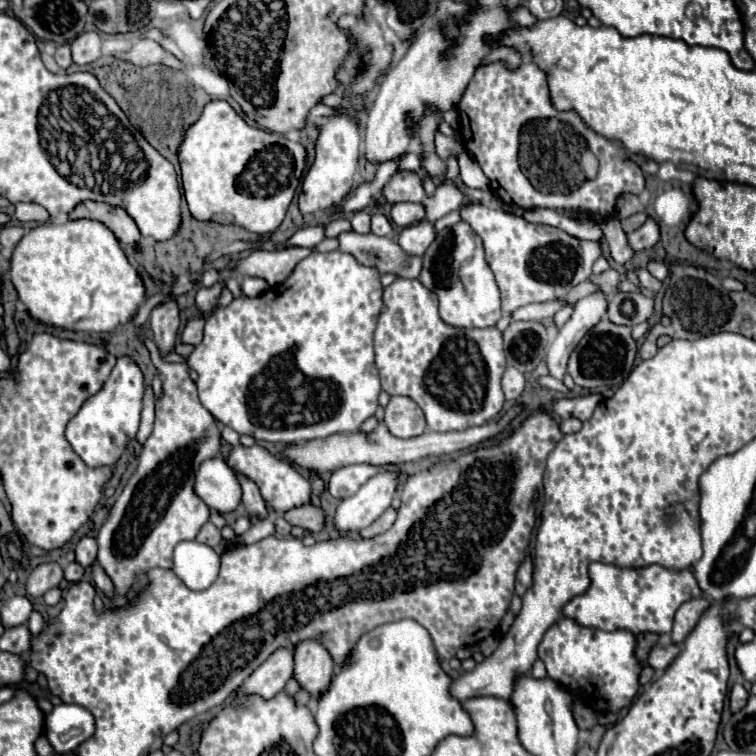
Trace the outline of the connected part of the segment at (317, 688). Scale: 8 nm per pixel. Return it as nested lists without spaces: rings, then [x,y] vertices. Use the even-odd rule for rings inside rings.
[[[314,640],[300,642],[294,652],[294,678],[310,696],[320,696],[332,682],[334,662],[328,650]]]

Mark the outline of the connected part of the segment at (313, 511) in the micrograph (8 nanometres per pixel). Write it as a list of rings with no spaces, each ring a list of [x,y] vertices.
[[[312,504],[300,506],[300,508],[292,508],[290,512],[284,514],[284,518],[292,524],[292,526],[302,526],[310,532],[318,532],[324,524],[324,512]]]

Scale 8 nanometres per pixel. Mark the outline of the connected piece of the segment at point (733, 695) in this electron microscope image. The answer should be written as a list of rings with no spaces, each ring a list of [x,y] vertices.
[[[734,684],[730,690],[730,710],[738,712],[740,708],[744,708],[748,698],[750,698],[750,694],[746,692],[746,688],[742,684]]]

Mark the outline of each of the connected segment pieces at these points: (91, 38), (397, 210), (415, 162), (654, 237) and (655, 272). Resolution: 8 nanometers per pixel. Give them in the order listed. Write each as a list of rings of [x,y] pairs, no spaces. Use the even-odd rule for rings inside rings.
[[[84,32],[72,42],[72,60],[76,64],[90,64],[102,56],[102,38],[96,32]]]
[[[400,202],[400,204],[394,204],[394,206],[392,206],[390,216],[392,216],[392,222],[394,222],[396,226],[406,228],[406,226],[412,226],[412,224],[424,220],[426,214],[424,214],[424,208],[422,208],[420,204]]]
[[[414,140],[412,144],[410,144],[410,152],[400,160],[400,170],[412,170],[412,172],[416,172],[416,170],[420,170],[422,168],[422,164],[420,164],[420,144]]]
[[[648,218],[644,226],[640,226],[638,230],[634,230],[626,236],[632,250],[636,250],[636,252],[638,250],[650,250],[660,240],[660,228],[652,218]]]
[[[650,260],[646,268],[648,268],[648,272],[650,272],[656,280],[660,280],[660,282],[664,282],[666,276],[668,276],[668,268],[666,268],[660,260]]]

